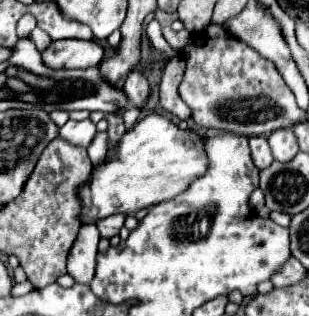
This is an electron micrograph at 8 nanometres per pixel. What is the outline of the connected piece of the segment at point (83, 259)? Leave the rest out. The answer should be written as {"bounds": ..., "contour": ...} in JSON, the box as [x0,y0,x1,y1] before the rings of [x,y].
{"bounds":[68,223,100,285],"contour":[[[94,223],[80,227],[80,233],[68,255],[68,275],[76,283],[88,285],[92,281],[98,241],[100,241],[100,235],[98,235],[98,229]]]}

